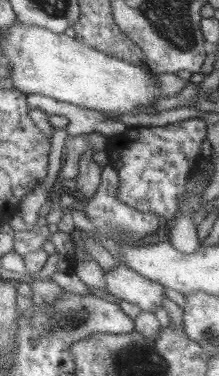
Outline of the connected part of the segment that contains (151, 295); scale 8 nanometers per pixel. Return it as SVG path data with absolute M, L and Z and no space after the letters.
M114 265L104 272L107 293L123 301L137 305L140 311L151 311L162 307L163 286L149 281L125 265Z

